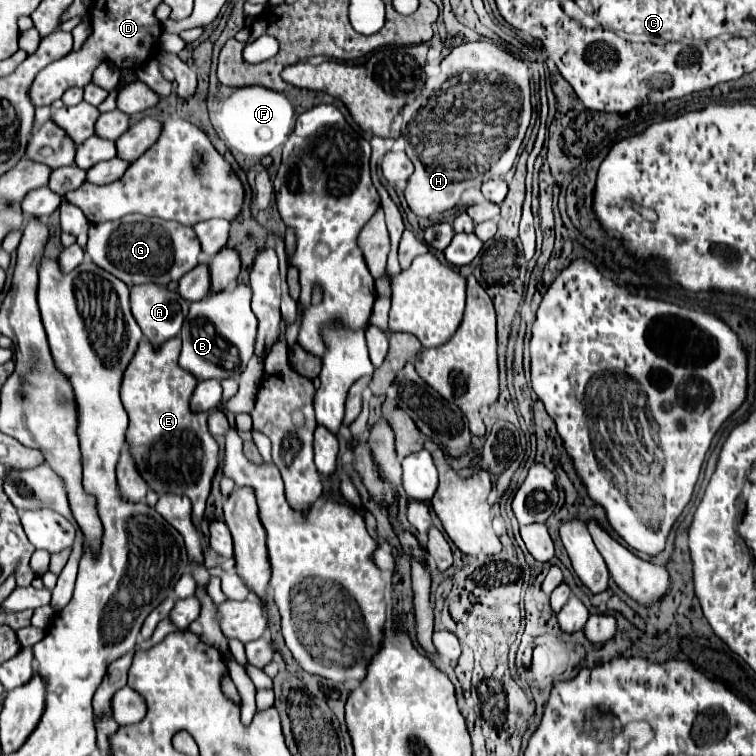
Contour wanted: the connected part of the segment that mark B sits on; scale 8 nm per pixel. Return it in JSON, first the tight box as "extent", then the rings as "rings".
{"extent":[180,285,258,379],"rings":[[[236,285],[230,291],[210,293],[204,301],[190,305],[182,327],[180,367],[194,373],[196,379],[228,379],[238,377],[254,355],[254,337],[258,331],[256,315],[250,309],[252,291],[248,285]]]}

